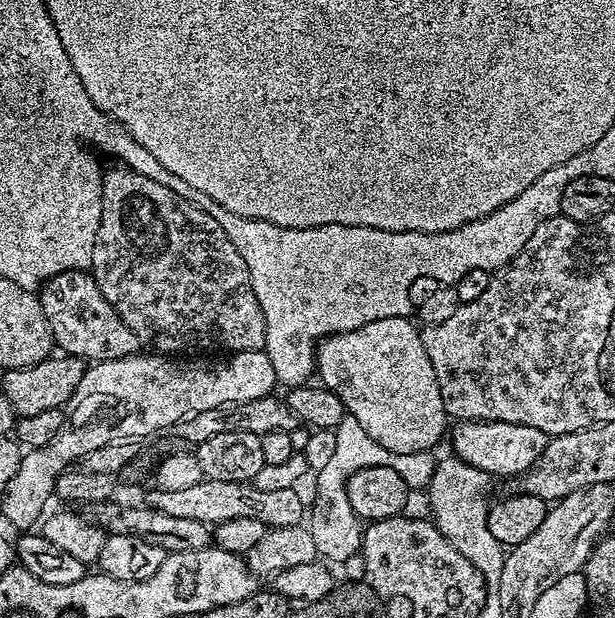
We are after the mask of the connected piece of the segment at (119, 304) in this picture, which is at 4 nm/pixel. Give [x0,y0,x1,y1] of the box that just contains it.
[89,167,266,355]

